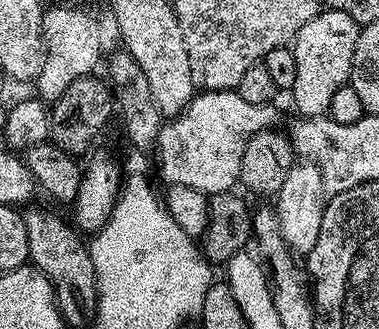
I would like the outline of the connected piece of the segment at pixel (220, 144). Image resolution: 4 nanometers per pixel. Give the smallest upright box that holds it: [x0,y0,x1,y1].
[157,90,276,197]

